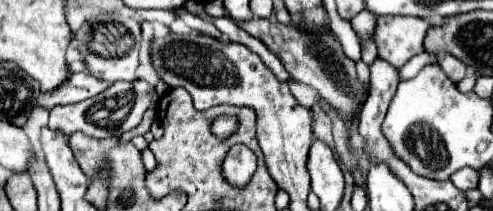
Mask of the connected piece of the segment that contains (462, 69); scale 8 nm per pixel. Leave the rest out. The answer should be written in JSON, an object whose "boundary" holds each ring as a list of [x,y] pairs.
{"boundary":[[[446,54],[446,56],[440,60],[440,64],[442,64],[446,76],[448,76],[452,82],[456,82],[456,84],[466,76],[466,66],[464,66],[458,58],[454,58],[454,56],[450,56],[450,54]]]}

